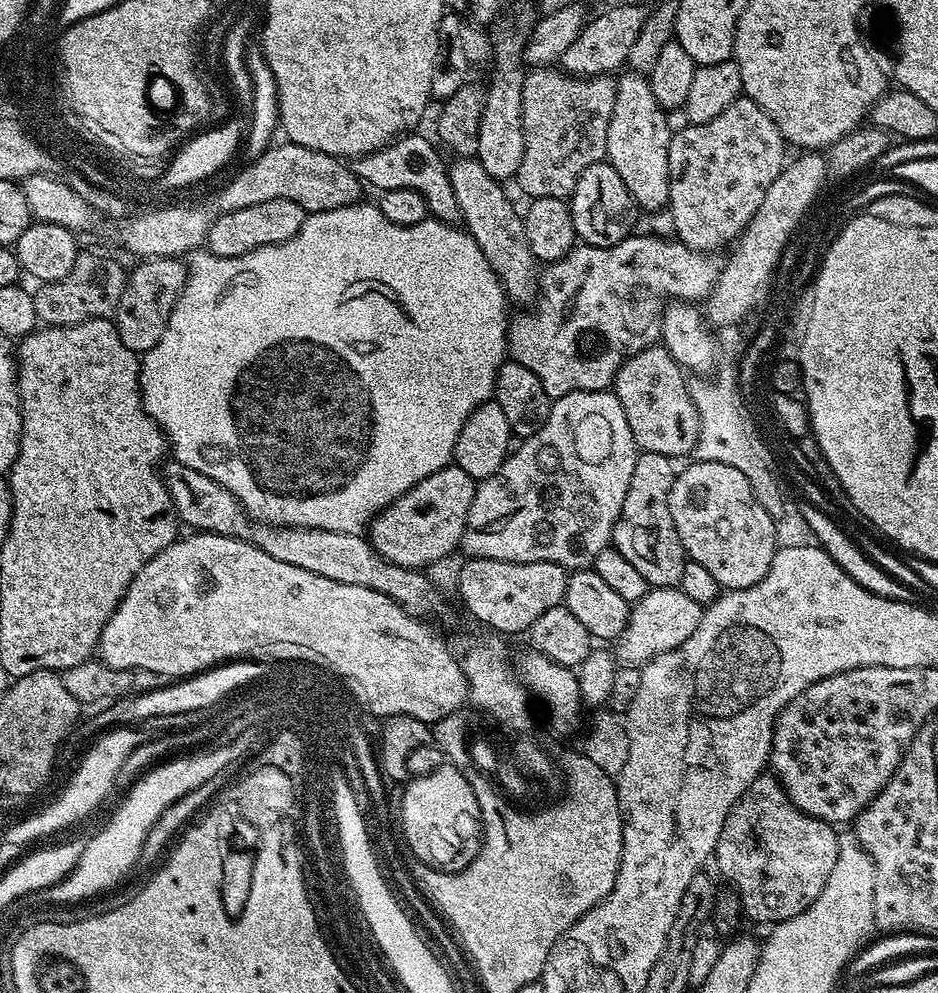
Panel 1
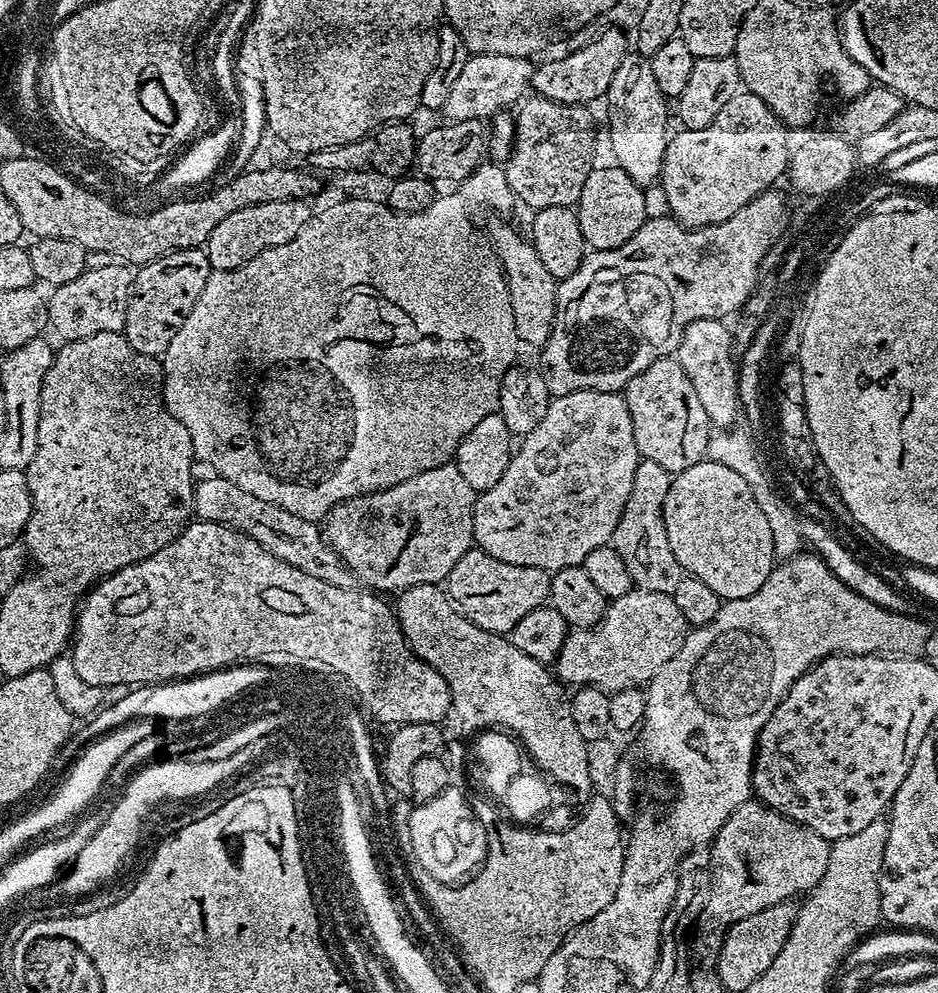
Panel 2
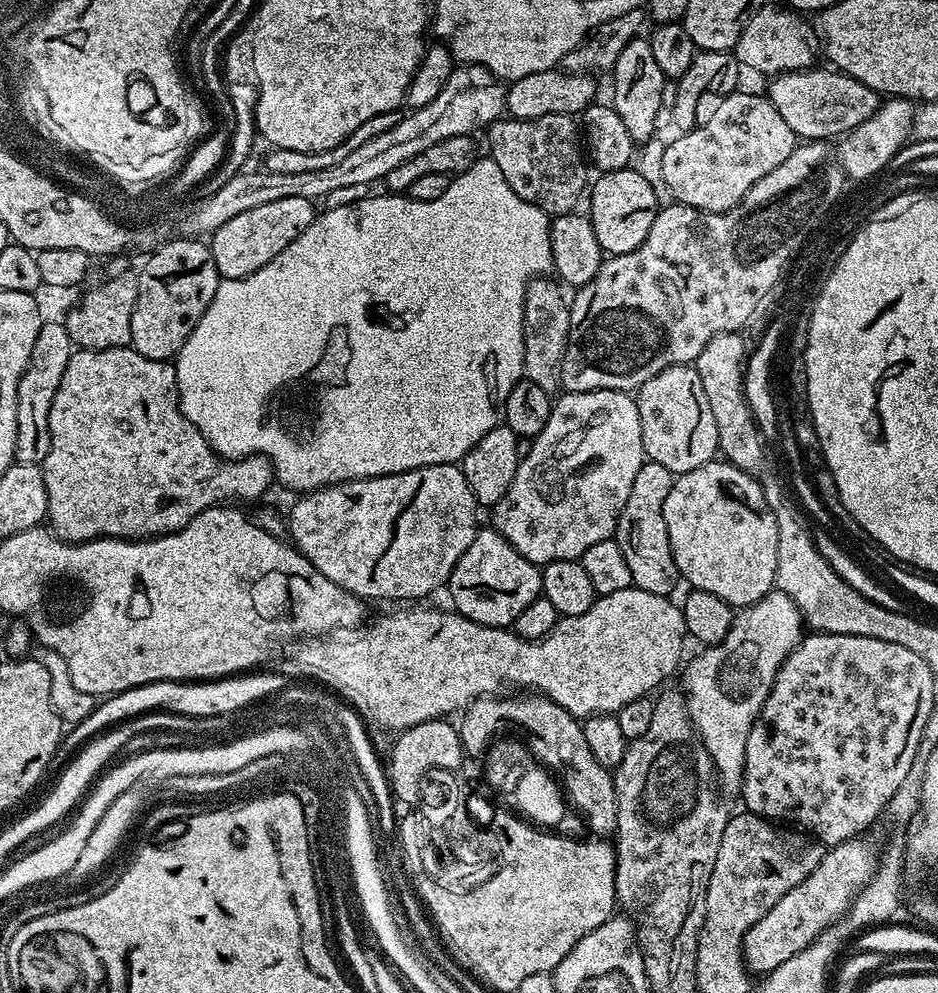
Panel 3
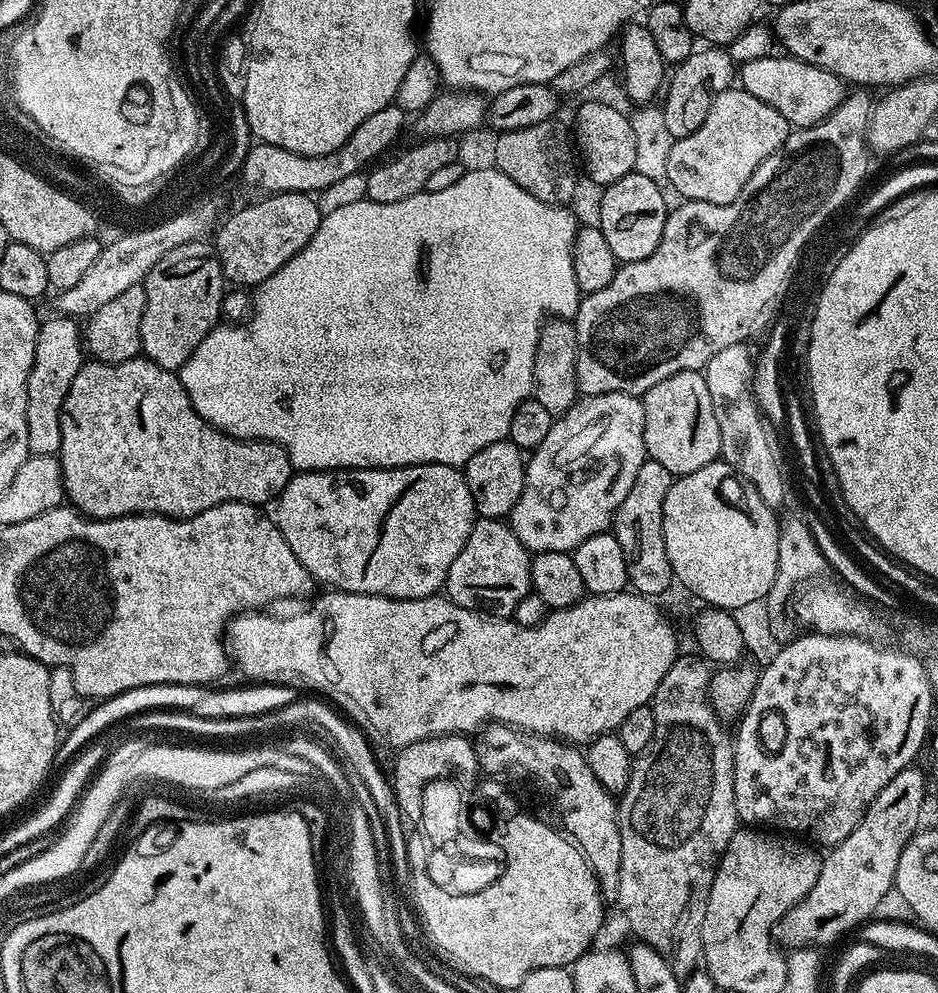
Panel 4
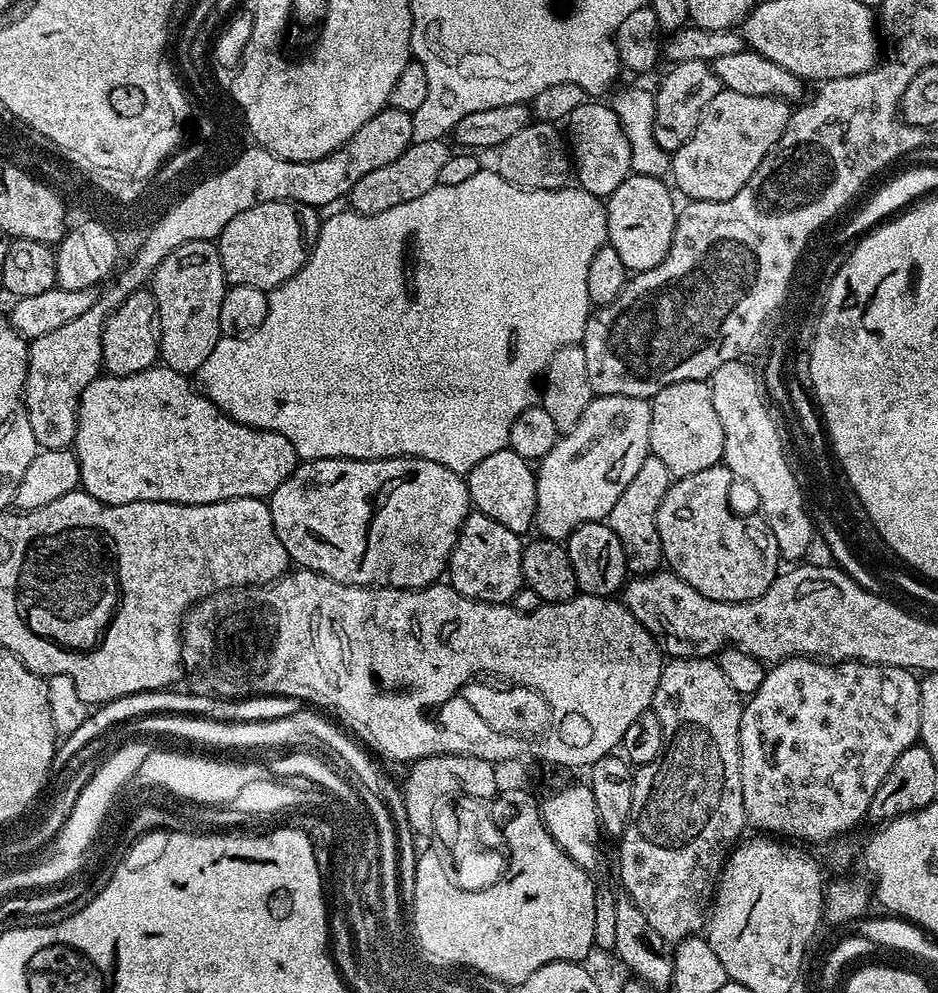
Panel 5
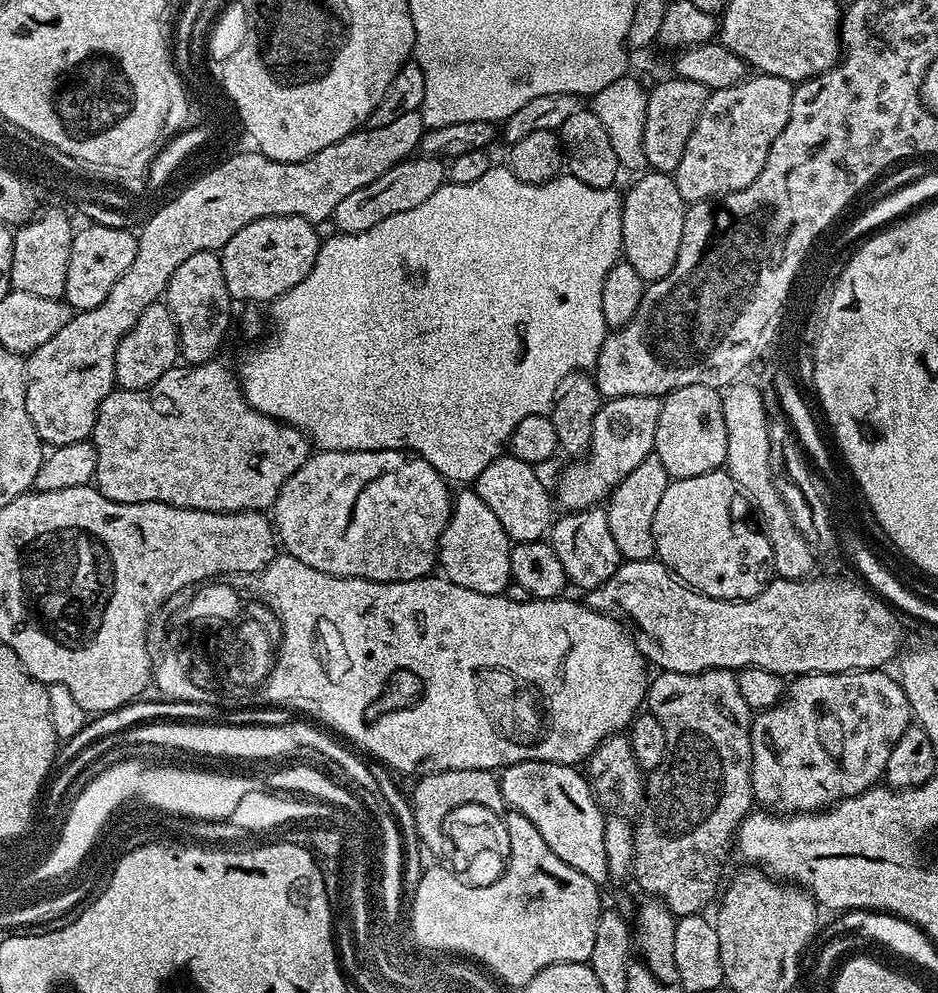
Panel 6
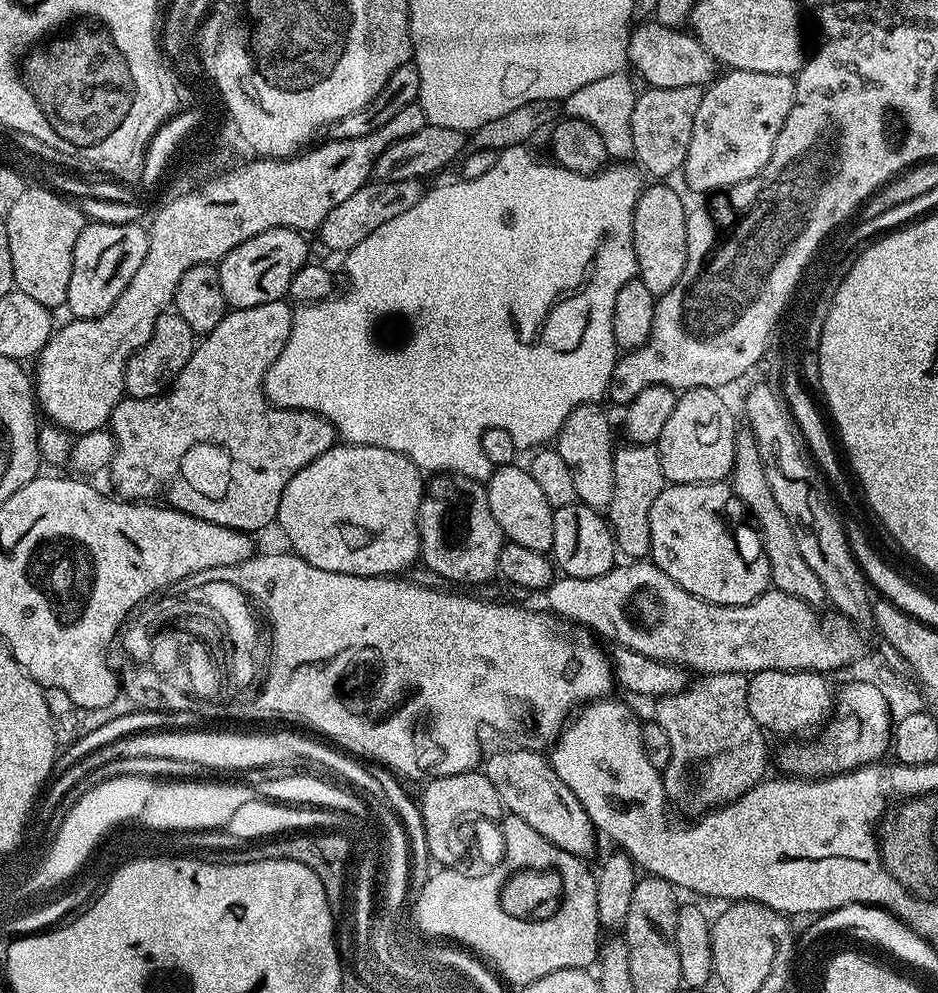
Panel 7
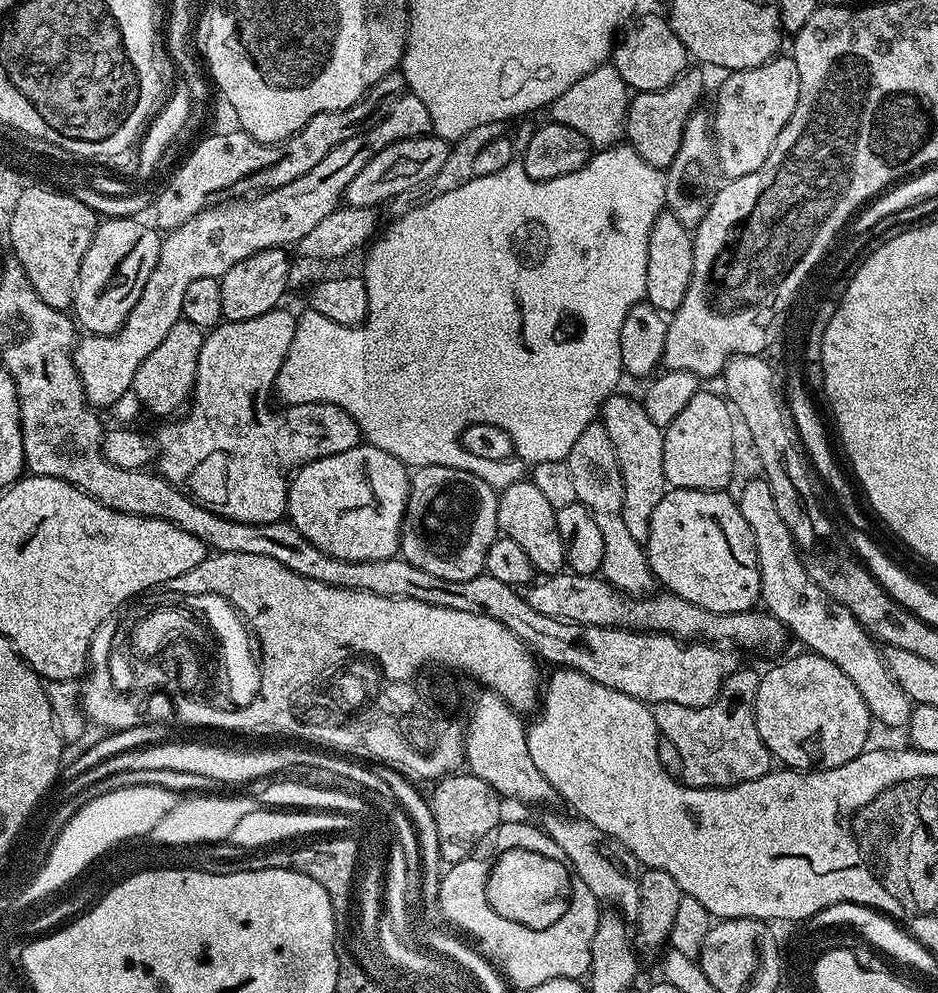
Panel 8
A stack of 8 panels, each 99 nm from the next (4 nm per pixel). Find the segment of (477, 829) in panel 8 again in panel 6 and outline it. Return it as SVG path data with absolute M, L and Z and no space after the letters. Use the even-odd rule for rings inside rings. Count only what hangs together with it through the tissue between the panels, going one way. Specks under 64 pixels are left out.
M442 770L431 772L429 776L421 776L410 793L410 803L414 814L414 822L418 830L418 838L425 849L436 854L443 853L446 839L446 821L459 810L467 810L473 804L486 810L498 813L505 811L504 795L500 789L500 778L492 770Z

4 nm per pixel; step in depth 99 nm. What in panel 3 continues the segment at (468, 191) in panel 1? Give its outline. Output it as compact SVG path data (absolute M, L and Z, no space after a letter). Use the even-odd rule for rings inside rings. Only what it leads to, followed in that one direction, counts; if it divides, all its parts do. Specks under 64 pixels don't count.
M552 278L531 280L524 295L524 376L543 392L552 394L557 391L560 363L572 335L572 310L560 293L561 285L548 279Z

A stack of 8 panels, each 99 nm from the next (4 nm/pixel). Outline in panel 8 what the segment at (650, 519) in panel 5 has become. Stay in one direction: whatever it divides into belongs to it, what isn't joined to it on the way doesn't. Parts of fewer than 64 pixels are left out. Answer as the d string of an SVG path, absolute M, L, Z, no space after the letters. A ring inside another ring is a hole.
M620 395L608 397L608 401L600 408L598 420L603 424L606 434L610 434L610 442L614 442L614 450L618 454L618 466L624 483L622 518L626 521L626 530L636 540L644 542L650 534L650 518L654 518L658 502L662 502L665 492L670 488L662 470L664 428L650 422L650 414L646 414L639 399L631 400L628 396Z

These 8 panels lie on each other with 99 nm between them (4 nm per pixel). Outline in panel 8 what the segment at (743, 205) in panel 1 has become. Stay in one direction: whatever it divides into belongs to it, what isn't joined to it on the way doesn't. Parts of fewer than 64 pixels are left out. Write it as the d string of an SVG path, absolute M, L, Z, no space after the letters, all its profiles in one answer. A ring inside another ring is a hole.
M780 54L767 60L757 68L747 68L741 72L729 71L716 92L716 116L711 117L712 131L716 137L716 159L725 177L735 178L754 174L770 150L778 142L778 134L790 122L794 106L798 106L800 83L798 66L791 55Z

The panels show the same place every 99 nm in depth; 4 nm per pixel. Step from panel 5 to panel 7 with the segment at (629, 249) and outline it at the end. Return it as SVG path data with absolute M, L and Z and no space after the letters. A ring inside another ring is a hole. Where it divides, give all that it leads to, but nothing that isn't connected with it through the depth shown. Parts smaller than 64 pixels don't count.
M652 182L645 187L634 210L634 254L638 279L654 297L667 294L686 270L686 226L689 209L668 182Z

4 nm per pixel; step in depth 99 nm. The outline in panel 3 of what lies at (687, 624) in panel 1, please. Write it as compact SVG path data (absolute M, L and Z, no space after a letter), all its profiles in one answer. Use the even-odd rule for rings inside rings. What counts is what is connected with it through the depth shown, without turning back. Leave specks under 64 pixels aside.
M631 587L626 590L618 590L614 594L597 596L594 606L586 610L586 614L574 614L573 616L561 616L560 621L554 626L554 630L546 638L541 640L523 640L521 636L516 635L515 631L508 628L495 628L474 622L470 618L460 615L455 610L443 612L440 608L420 608L424 606L408 606L405 612L392 612L389 616L380 616L373 622L369 628L360 626L357 628L341 628L335 632L330 632L322 636L307 637L295 645L296 653L292 660L296 663L296 668L304 676L313 676L316 680L321 680L324 684L329 684L333 693L341 692L343 699L355 711L359 712L361 717L369 725L377 724L380 728L393 728L393 733L399 734L410 726L418 726L427 720L438 720L451 717L451 712L459 713L467 709L469 704L481 698L492 698L497 694L504 694L507 688L516 688L512 690L527 690L532 694L545 696L548 700L553 700L558 706L568 711L571 716L577 718L587 718L597 714L615 714L626 706L626 702L634 702L634 698L642 698L649 695L653 690L659 689L665 683L664 679L675 670L679 669L680 655L684 652L684 640L686 633L684 630L684 610L679 603L671 604L673 601L667 596L658 594L646 594L646 590L638 590Z

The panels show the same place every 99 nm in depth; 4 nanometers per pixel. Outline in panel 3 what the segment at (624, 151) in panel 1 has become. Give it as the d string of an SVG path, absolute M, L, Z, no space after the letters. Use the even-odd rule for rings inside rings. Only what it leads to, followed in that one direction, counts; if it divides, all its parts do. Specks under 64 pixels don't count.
M637 38L618 54L618 62L612 67L610 73L612 79L612 99L610 104L616 109L623 125L630 132L630 138L635 142L643 142L653 139L656 128L656 119L660 116L660 107L665 107L664 84L666 78L662 69L658 67L658 61L654 58L654 50L647 39Z

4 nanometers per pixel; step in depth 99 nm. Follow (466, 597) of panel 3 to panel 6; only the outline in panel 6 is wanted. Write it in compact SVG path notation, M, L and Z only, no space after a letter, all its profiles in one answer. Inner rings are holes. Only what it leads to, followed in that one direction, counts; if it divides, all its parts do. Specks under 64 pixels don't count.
M475 490L456 492L452 502L452 513L442 530L438 568L441 573L466 590L478 590L478 594L501 595L513 583L510 570L510 554L513 541L509 540L502 522L494 518L490 506L478 498Z

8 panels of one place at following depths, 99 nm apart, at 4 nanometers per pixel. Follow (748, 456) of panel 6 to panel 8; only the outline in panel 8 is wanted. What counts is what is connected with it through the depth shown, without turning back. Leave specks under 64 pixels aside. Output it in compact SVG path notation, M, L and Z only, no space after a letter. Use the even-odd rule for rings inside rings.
M767 480L746 481L738 495L738 503L742 518L746 518L754 538L760 567L760 600L768 615L791 635L793 632L807 651L817 652L822 658L834 662L834 666L858 686L858 694L862 694L871 710L873 721L880 723L881 720L888 728L903 729L914 707L912 701L888 673L881 649L868 629L808 576L808 565L803 559L800 561L801 549L786 522L782 522L782 514L778 514L778 502L774 502Z

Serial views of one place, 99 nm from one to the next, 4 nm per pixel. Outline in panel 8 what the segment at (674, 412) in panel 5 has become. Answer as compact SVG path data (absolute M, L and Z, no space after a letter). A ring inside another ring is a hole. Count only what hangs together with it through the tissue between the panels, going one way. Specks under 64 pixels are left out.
M701 390L682 406L678 418L664 428L664 445L662 446L662 470L672 488L689 488L703 492L718 492L727 489L732 480L732 471L736 468L736 432L732 429L734 412L729 401L719 391Z

